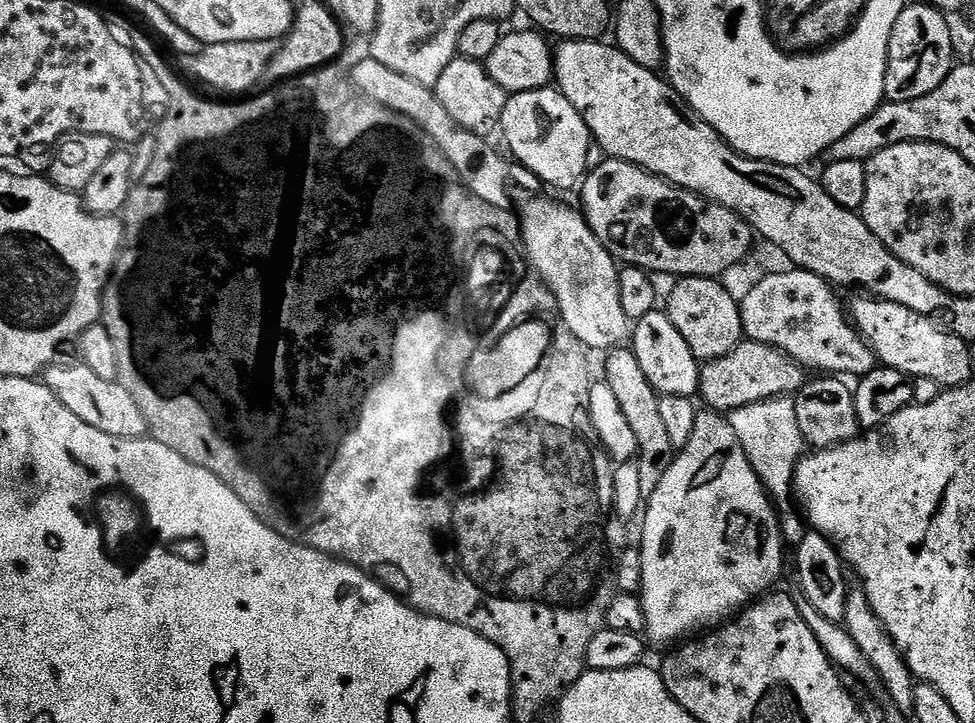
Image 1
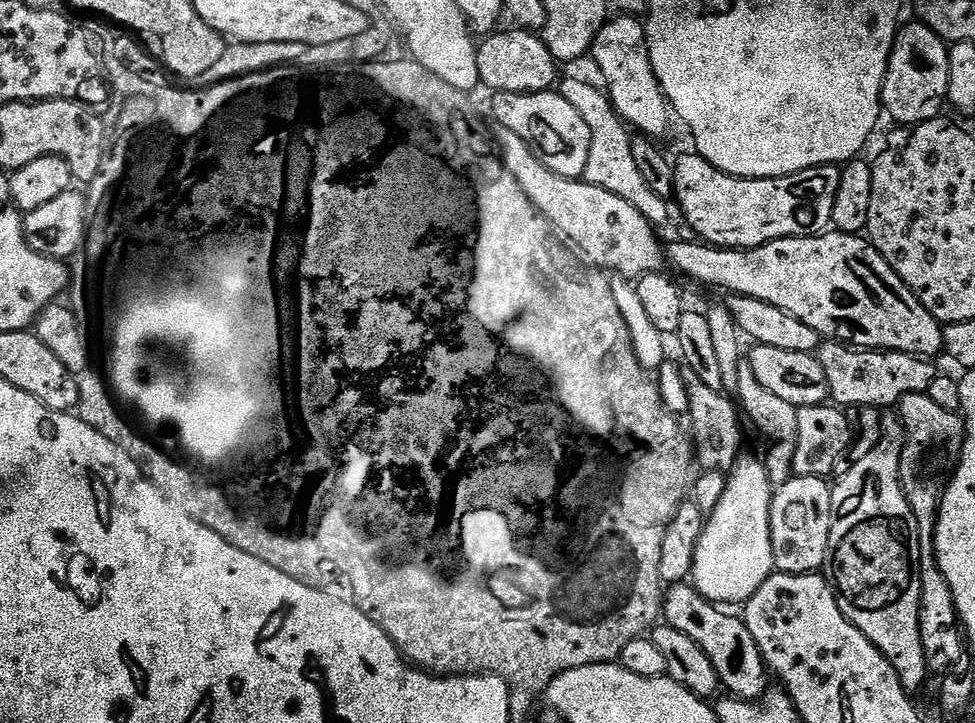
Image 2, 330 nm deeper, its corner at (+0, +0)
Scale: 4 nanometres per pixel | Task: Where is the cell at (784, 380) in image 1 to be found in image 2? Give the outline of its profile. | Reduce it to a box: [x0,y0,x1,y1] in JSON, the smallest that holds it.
[818,342,938,410]

